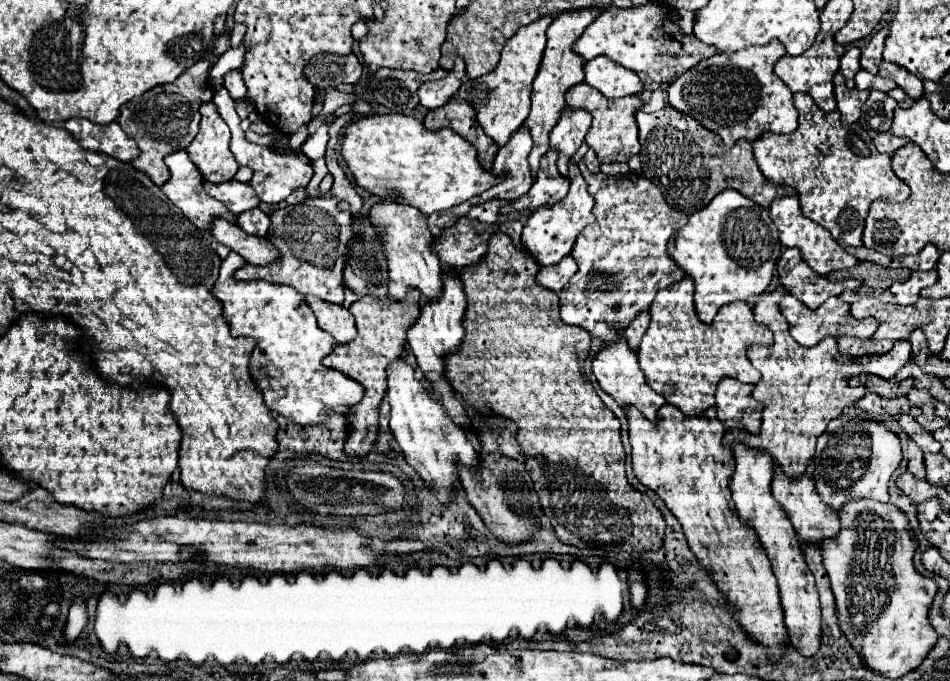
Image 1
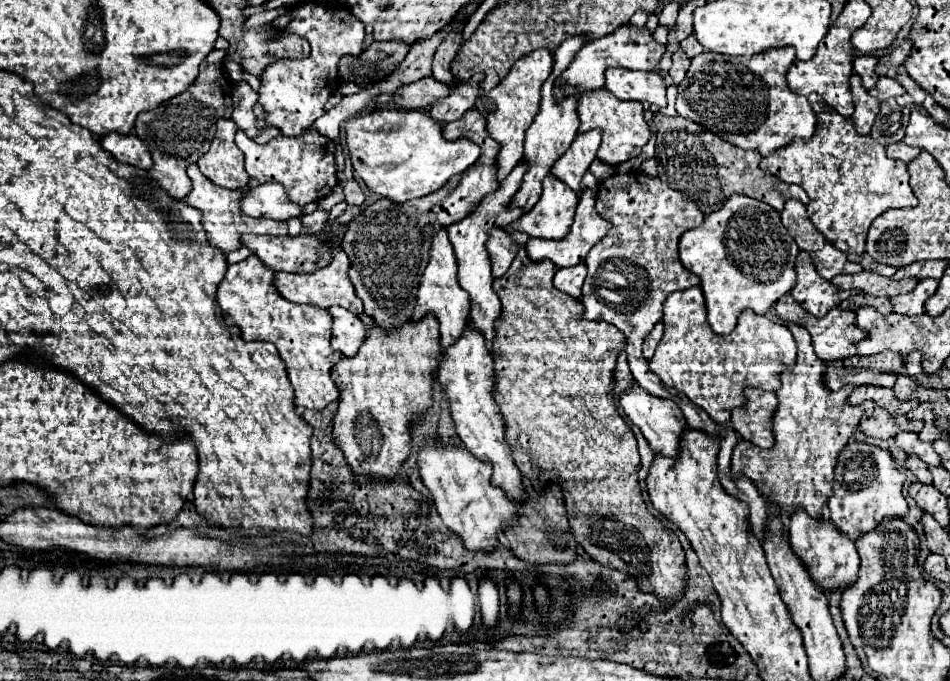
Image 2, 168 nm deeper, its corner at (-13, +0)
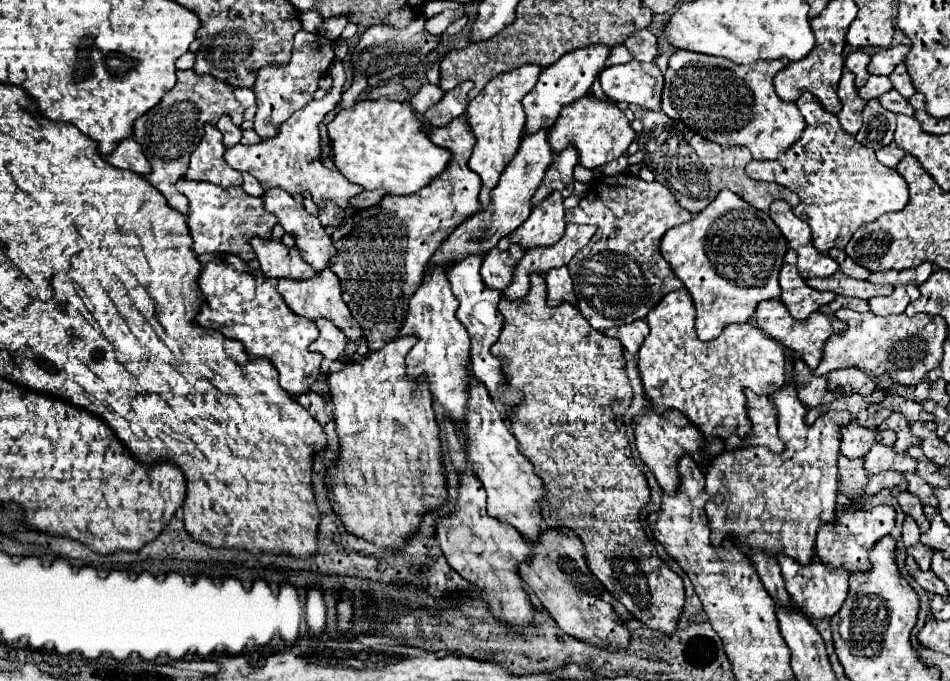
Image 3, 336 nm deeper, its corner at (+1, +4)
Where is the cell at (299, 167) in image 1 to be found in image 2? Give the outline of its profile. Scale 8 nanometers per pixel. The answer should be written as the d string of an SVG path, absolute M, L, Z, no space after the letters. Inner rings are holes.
M312 126L302 136L278 136L268 144L258 144L256 140L238 130L236 132L236 146L244 152L246 158L246 172L248 176L256 178L260 184L264 182L278 182L286 186L286 194L290 202L308 204L320 200L332 192L338 184L336 180L336 166L334 166L334 142L318 134Z

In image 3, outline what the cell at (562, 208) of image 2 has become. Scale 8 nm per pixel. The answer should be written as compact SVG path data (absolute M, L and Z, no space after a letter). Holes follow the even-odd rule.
M552 192L540 206L532 210L528 220L510 236L498 242L498 250L508 250L510 244L520 244L526 250L538 246L552 246L564 236L564 206L562 196Z

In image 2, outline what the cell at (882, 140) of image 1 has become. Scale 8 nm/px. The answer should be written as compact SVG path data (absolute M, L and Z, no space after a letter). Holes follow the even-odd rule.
M894 142L894 144L890 144L888 148L886 148L886 152L888 152L888 156L890 158L894 158L894 160L902 160L902 162L910 162L912 158L916 158L922 150L918 150L918 148L914 148L914 146L908 146L908 144L904 144L904 142Z

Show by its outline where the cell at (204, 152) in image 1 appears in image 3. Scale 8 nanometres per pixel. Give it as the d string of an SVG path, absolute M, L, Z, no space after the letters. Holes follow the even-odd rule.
M206 124L206 134L198 148L190 156L190 166L186 172L188 180L212 182L222 188L242 186L242 174L232 170L224 160L224 144L220 130L212 124Z

